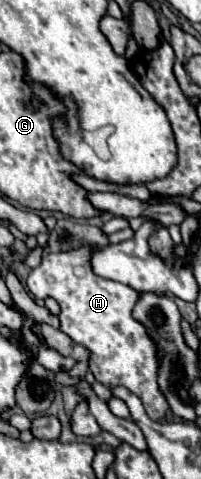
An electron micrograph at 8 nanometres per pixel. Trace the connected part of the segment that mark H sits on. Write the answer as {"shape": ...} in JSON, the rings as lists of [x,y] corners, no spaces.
{"shape":[[[86,244],[70,252],[46,254],[40,266],[30,272],[26,286],[36,300],[50,296],[60,304],[60,330],[90,352],[88,370],[94,374],[94,378],[108,388],[128,388],[142,400],[146,414],[152,420],[160,420],[170,406],[158,386],[158,346],[150,338],[146,326],[132,316],[134,304],[140,300],[140,292],[126,284],[96,276],[90,264],[94,252],[94,244]]]}

